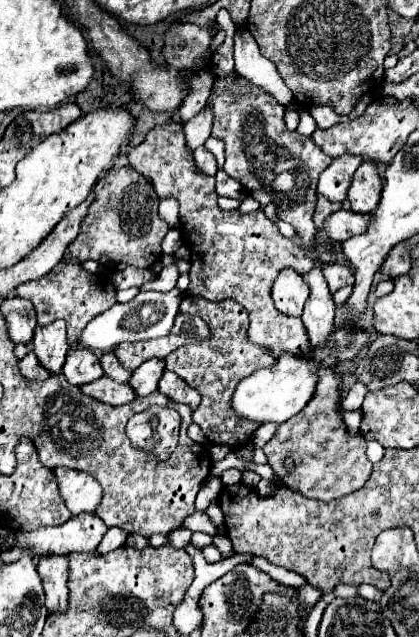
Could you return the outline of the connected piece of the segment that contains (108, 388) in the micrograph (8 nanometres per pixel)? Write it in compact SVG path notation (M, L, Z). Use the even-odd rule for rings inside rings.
M106 375L94 383L86 383L80 387L86 395L108 403L108 405L124 405L124 403L132 403L132 399L136 399L136 391L132 391L132 387L128 383L116 383L114 379L108 379Z

